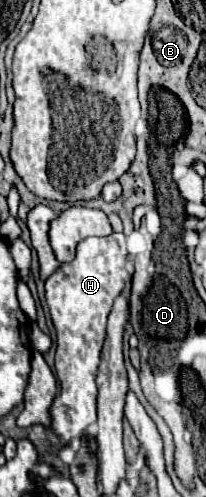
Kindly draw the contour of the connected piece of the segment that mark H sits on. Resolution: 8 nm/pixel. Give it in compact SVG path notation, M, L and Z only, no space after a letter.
M111 233L109 237L83 239L77 247L75 259L71 263L61 263L45 281L45 301L57 333L55 373L60 383L59 394L51 405L51 427L47 429L55 451L69 447L75 437L81 439L87 427L97 419L95 375L105 339L105 323L115 297L123 291L129 279L126 236Z

